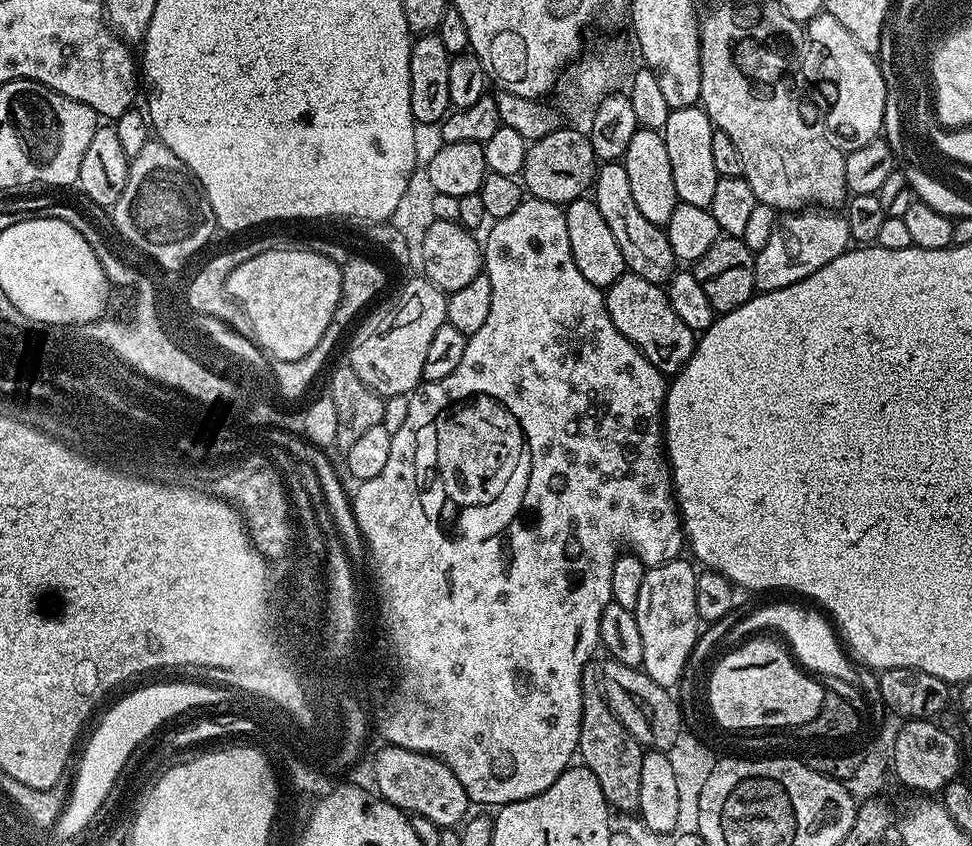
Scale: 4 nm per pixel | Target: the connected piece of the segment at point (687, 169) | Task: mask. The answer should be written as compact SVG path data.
M700 106L674 108L666 118L662 135L666 142L666 154L670 154L670 170L674 170L674 190L679 203L699 208L708 208L711 205L718 179L710 151L713 131L712 119Z

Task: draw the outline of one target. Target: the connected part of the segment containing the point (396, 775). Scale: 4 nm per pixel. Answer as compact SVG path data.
M393 744L381 747L381 749L371 763L374 778L377 779L376 792L383 799L389 800L395 808L402 809L405 814L430 818L430 822L437 824L440 829L456 828L469 815L470 801L466 790L462 790L462 782L458 782L458 778L454 778L454 770L450 770L450 766L446 766L444 761L438 759L437 756L428 755L427 752L406 750Z

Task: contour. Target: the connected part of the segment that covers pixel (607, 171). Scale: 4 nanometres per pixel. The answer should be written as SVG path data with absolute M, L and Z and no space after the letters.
M604 162L599 165L594 199L598 210L602 210L602 218L606 218L606 226L610 226L610 231L614 233L618 250L622 250L625 269L638 274L638 278L646 278L646 282L667 285L672 273L678 268L676 255L670 250L667 231L661 225L649 222L638 211L638 206L634 206L634 194L630 194L630 178L623 163Z

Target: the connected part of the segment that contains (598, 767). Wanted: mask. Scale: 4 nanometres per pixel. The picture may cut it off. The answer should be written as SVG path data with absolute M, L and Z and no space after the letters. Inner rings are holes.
M591 660L583 668L582 682L582 726L580 727L580 747L578 756L583 767L598 778L598 786L602 786L602 794L606 798L609 809L620 812L639 813L640 803L640 771L645 749L629 734L626 726L615 716L604 697L604 672L599 661Z

